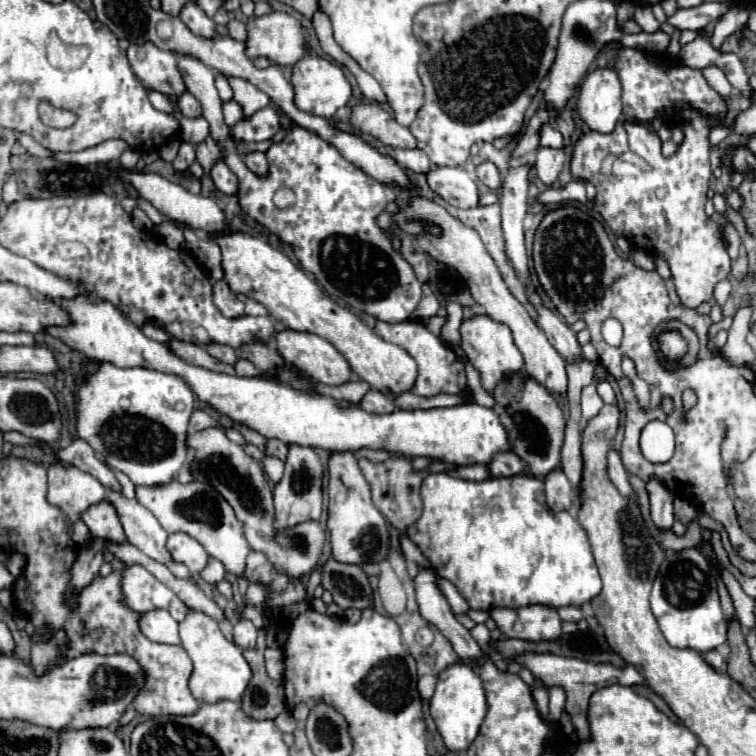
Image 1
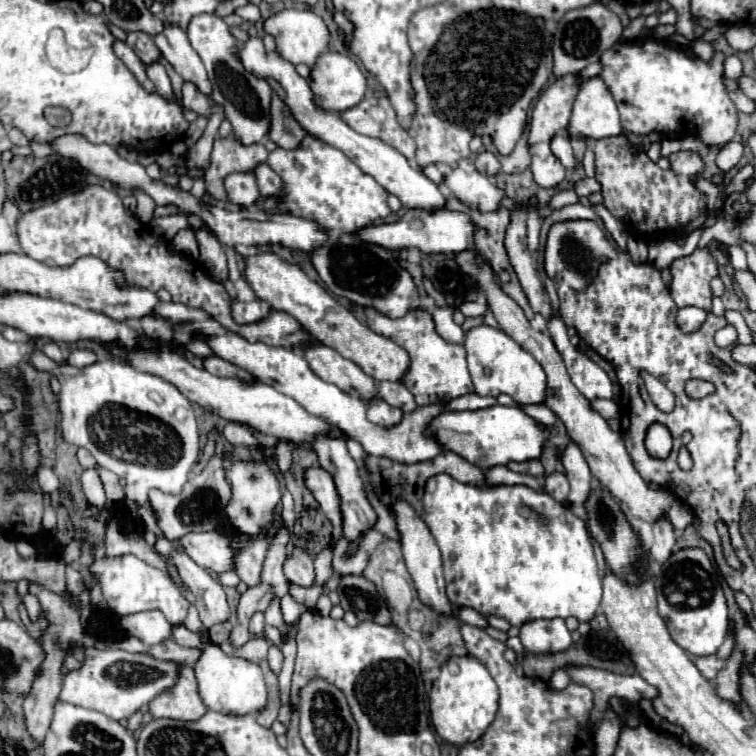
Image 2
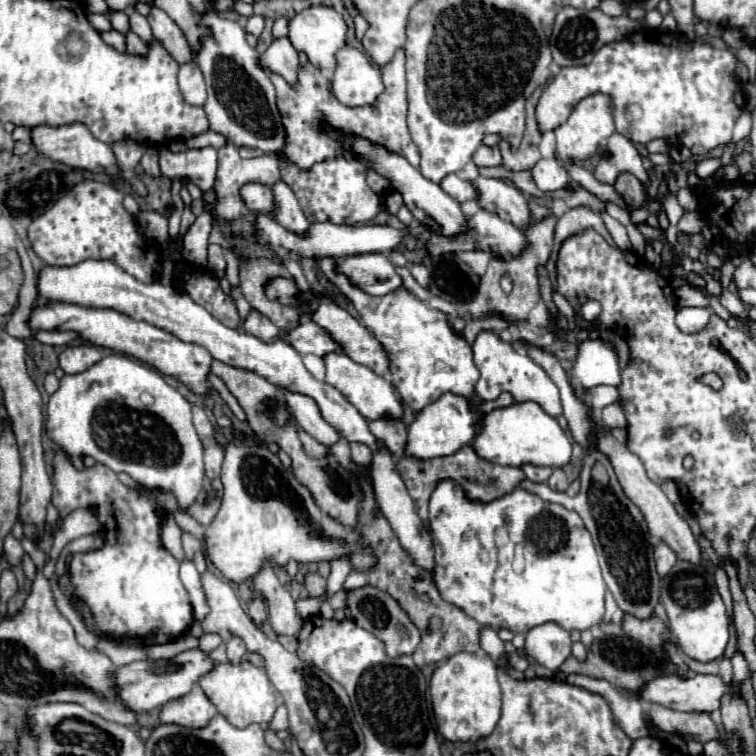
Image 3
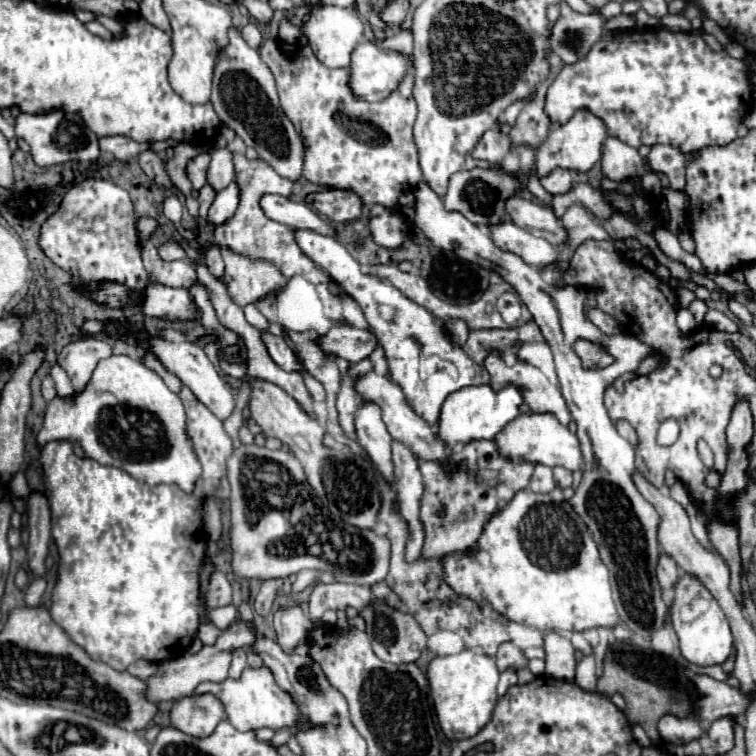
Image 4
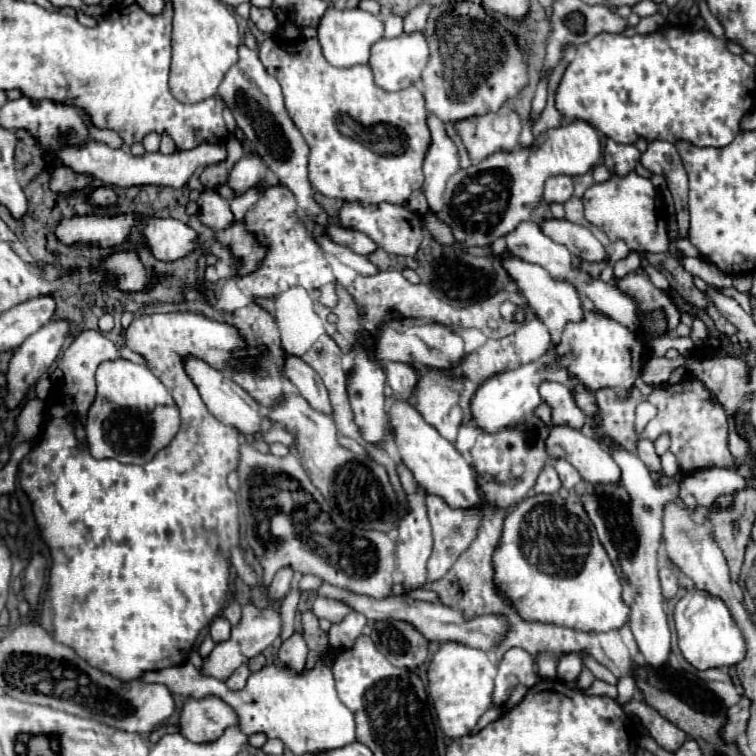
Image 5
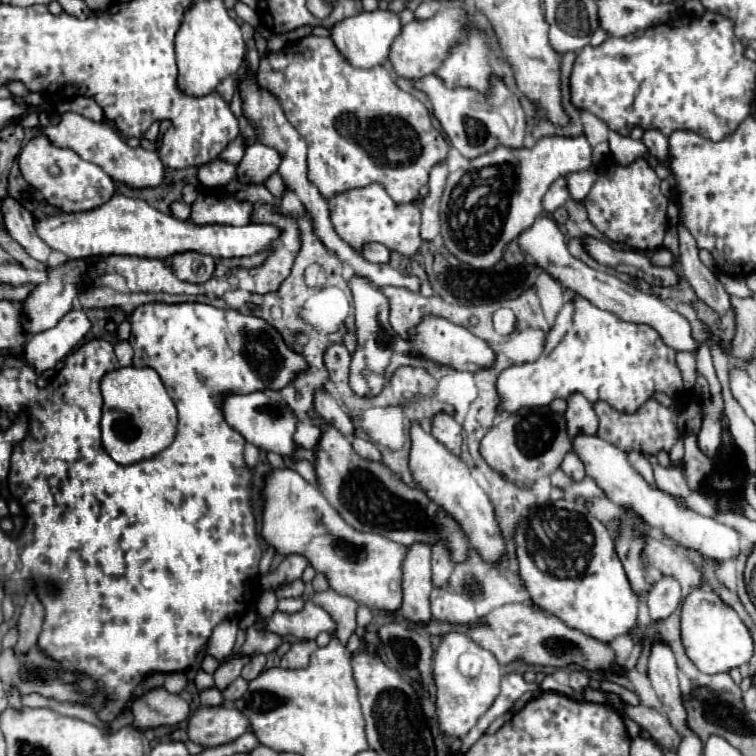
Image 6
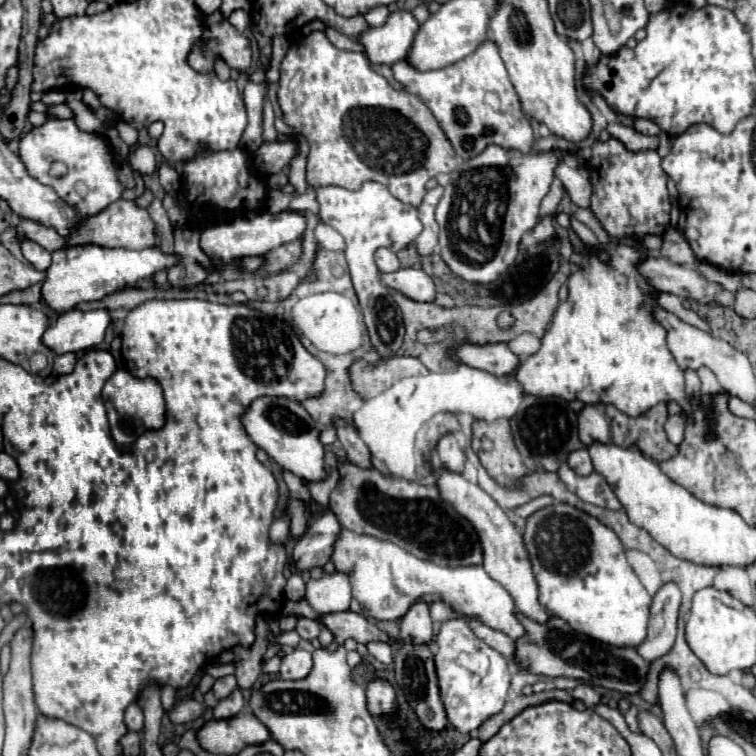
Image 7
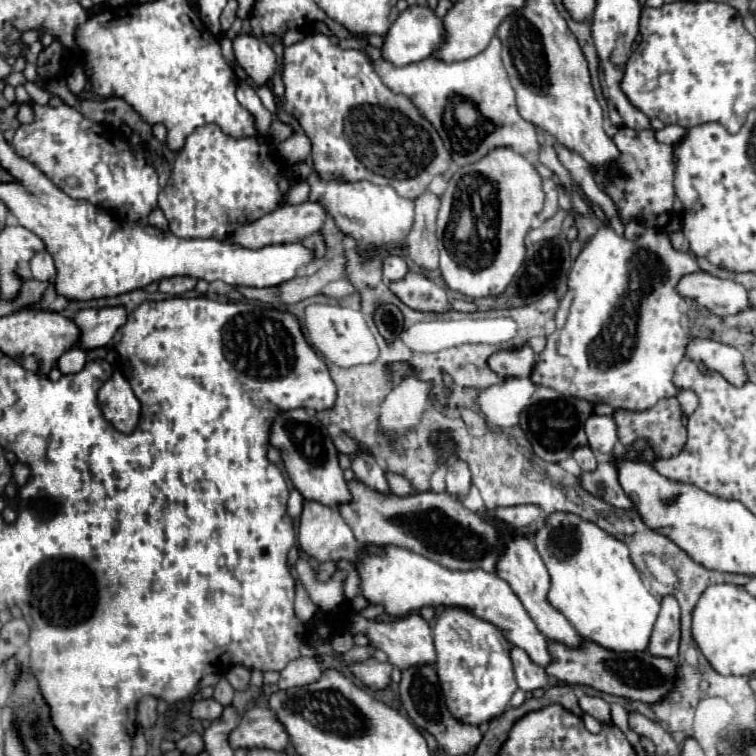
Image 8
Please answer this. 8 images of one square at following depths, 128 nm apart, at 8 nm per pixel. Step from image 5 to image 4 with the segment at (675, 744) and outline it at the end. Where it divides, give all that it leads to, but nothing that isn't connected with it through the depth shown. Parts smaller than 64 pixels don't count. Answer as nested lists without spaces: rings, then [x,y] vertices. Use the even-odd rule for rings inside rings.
[[[662,716],[658,720],[658,732],[662,740],[672,744],[688,744],[706,734],[698,720],[680,720],[678,716]]]

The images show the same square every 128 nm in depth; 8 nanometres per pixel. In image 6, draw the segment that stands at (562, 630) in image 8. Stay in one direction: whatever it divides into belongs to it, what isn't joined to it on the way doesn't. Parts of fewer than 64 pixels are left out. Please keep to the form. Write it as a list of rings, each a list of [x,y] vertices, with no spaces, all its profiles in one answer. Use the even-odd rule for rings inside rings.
[[[418,422],[410,424],[410,440],[412,440],[412,446],[410,446],[408,464],[414,476],[414,482],[420,486],[420,490],[424,490],[434,504],[444,508],[444,512],[448,512],[448,516],[452,516],[460,524],[460,528],[464,528],[464,532],[468,534],[470,546],[474,546],[484,560],[488,562],[502,560],[506,546],[494,516],[494,508],[490,504],[488,494],[472,478],[470,468],[462,462],[460,456],[444,448],[444,444],[440,444],[432,434],[428,434]]]

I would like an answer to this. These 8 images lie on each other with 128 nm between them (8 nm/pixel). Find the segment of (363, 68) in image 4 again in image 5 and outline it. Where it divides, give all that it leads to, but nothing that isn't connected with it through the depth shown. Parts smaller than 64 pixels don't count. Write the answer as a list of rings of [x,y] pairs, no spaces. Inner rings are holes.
[[[422,32],[416,34],[402,34],[392,40],[378,40],[372,44],[372,56],[368,60],[368,66],[372,68],[374,80],[378,88],[384,88],[386,92],[396,92],[402,88],[408,88],[410,84],[418,82],[422,76],[422,70],[428,62],[428,42]]]

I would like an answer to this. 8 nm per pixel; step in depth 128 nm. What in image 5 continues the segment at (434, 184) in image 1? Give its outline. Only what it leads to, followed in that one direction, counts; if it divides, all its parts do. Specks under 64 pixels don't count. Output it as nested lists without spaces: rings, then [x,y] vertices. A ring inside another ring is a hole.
[[[544,218],[538,220],[538,224],[548,238],[556,240],[556,244],[564,244],[574,256],[588,262],[600,262],[606,258],[606,248],[586,228],[556,218]]]

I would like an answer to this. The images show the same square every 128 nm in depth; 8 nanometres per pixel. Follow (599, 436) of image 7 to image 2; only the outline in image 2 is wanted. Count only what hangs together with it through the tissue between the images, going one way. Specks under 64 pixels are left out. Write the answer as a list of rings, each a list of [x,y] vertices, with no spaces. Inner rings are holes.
[[[482,324],[466,332],[464,348],[468,354],[468,370],[472,374],[476,394],[494,396],[494,398],[500,394],[508,394],[518,404],[542,404],[544,402],[546,374],[542,366],[534,360],[530,352],[520,348],[520,344],[516,344],[508,334],[504,334],[498,328]]]

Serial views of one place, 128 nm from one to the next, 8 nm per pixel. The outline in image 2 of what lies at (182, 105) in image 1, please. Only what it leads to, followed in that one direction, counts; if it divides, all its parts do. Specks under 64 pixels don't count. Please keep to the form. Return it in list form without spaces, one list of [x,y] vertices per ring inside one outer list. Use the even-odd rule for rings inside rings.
[[[184,82],[184,86],[182,86],[182,104],[184,104],[184,108],[188,108],[200,116],[208,118],[212,114],[208,98],[204,94],[200,94],[200,90],[190,82]]]

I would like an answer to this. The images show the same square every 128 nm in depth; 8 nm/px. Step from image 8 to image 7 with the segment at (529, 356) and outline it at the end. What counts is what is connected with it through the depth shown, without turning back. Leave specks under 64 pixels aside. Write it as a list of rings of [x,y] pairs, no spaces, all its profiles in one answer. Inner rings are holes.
[[[462,344],[458,348],[448,350],[454,358],[458,358],[462,364],[470,368],[484,370],[494,376],[514,374],[518,368],[518,356],[510,352],[506,344]]]

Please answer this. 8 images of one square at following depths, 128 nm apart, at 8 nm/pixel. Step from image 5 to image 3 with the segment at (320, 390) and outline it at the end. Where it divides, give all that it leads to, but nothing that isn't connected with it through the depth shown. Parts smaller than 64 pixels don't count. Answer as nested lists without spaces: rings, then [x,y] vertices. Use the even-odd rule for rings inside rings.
[[[254,308],[248,312],[248,316],[244,320],[244,330],[252,336],[258,336],[264,342],[276,340],[280,334],[280,330],[274,326],[274,322],[268,316],[264,316],[262,312],[258,312]]]

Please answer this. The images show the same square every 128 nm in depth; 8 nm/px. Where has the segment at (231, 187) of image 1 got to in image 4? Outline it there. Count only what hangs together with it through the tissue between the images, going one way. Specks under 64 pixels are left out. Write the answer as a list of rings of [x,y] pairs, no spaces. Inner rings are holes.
[[[268,194],[260,198],[260,208],[270,220],[276,220],[290,228],[308,228],[318,234],[334,236],[332,226],[326,220],[322,220],[308,204],[302,204],[302,202],[296,204],[284,196]]]

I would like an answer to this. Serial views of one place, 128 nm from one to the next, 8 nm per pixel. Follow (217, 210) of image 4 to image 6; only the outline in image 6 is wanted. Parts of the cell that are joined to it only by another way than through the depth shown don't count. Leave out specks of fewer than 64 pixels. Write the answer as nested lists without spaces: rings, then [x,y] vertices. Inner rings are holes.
[[[260,142],[250,144],[248,152],[236,166],[236,174],[240,182],[262,184],[268,176],[272,176],[280,166],[280,154],[274,148],[268,148]]]

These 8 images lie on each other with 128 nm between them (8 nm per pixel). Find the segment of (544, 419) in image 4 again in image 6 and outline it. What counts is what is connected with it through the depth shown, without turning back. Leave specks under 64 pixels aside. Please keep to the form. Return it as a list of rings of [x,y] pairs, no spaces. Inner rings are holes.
[[[584,434],[584,436],[572,438],[572,452],[576,452],[576,456],[580,456],[580,460],[584,460],[586,476],[596,480],[598,488],[602,488],[606,498],[610,498],[618,508],[632,508],[650,528],[664,530],[676,544],[680,544],[688,550],[696,550],[708,558],[726,560],[726,558],[738,556],[738,532],[736,530],[732,530],[712,518],[700,516],[698,512],[694,512],[690,508],[680,508],[672,494],[668,494],[664,490],[654,490],[652,486],[648,486],[648,482],[642,478],[642,474],[636,472],[628,464],[626,452],[620,450],[618,446],[606,442],[598,436]]]

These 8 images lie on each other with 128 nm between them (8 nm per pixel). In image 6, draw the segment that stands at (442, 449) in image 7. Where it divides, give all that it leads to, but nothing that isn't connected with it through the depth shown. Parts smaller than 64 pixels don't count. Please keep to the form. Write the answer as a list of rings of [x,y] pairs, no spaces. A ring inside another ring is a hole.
[[[438,412],[432,418],[432,434],[436,440],[440,440],[450,452],[460,456],[460,446],[462,446],[462,426],[460,422],[446,414],[446,412]]]

